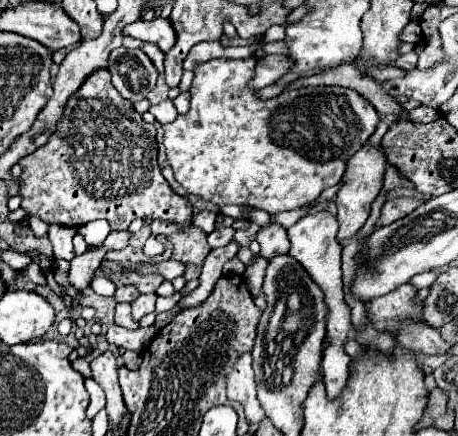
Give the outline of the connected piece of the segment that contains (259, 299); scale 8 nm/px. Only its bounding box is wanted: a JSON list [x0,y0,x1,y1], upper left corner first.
[243,257,267,313]

